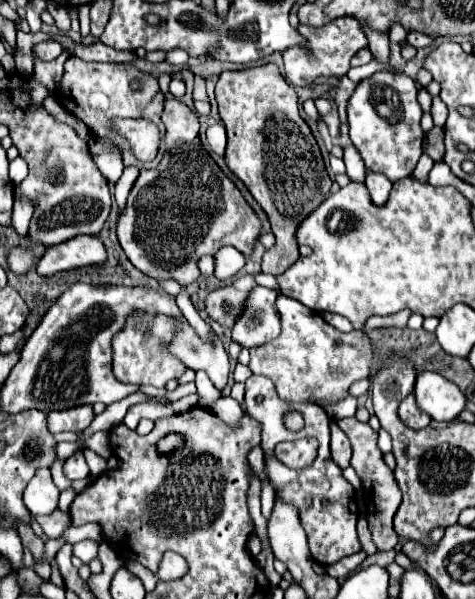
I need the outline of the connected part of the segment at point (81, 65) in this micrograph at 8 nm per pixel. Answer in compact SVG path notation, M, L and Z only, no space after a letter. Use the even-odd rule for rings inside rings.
M69 56L67 62L65 62L65 74L63 74L63 80L61 80L59 98L61 98L61 102L65 104L67 110L69 110L69 102L71 102L71 106L73 106L71 114L75 114L79 120L83 120L93 134L97 134L97 131L104 129L102 127L107 127L106 132L104 130L104 133L106 133L105 139L111 140L121 148L125 167L134 165L139 169L154 169L160 163L166 151L164 144L165 126L161 120L165 97L160 90L159 84L157 84L155 76L137 70L133 64L83 62L77 56ZM131 78L139 78L143 82L143 88L139 92L131 90L131 86L129 86ZM115 118L145 118L158 125L161 143L154 161L142 162L133 155L132 151L129 150L128 142L117 135L110 126Z

